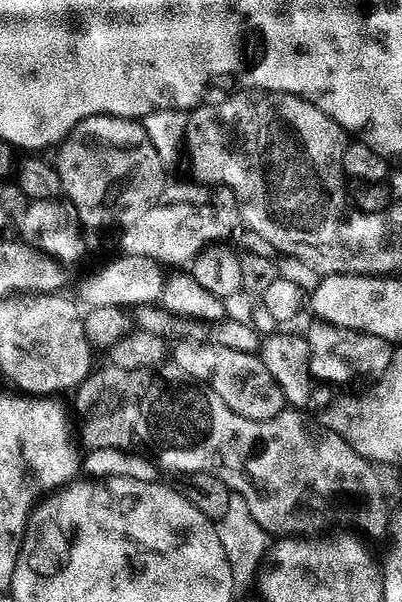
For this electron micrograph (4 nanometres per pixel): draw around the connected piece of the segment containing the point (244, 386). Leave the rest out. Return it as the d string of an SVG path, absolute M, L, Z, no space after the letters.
M181 339L178 342L177 346L172 346L171 361L182 369L180 372L188 380L215 391L215 395L219 395L219 399L223 399L223 403L227 403L227 407L235 411L235 415L243 415L243 419L262 421L274 417L277 412L286 408L287 402L281 394L281 388L277 386L271 371L267 371L263 359L257 353L219 347L210 341Z

